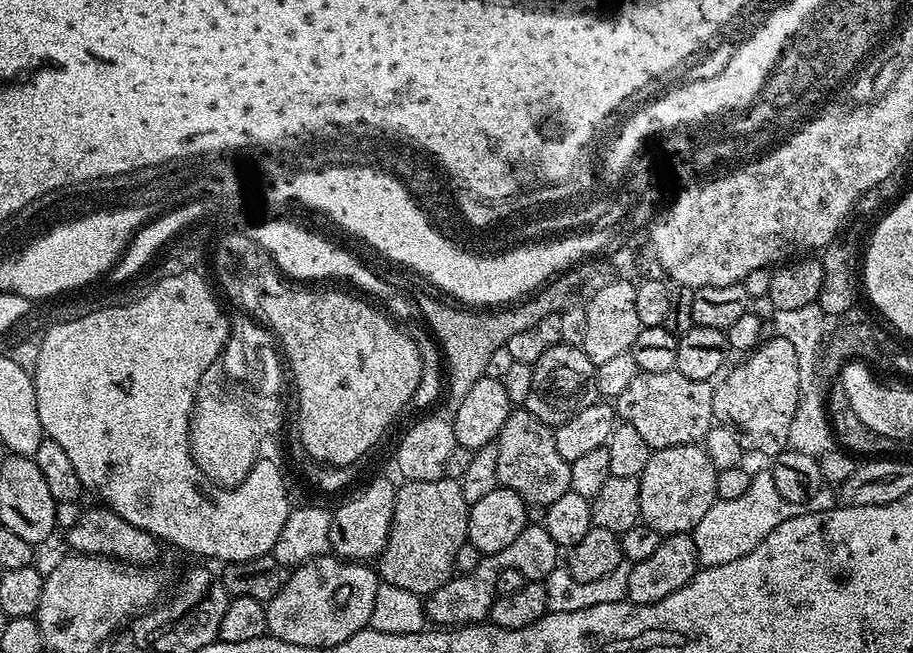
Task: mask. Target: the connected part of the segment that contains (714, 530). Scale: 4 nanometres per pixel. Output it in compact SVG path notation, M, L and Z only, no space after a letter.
M757 471L746 494L739 498L717 500L714 506L710 506L710 510L706 510L702 522L698 522L690 534L694 538L701 565L704 568L722 566L722 562L734 562L734 558L750 554L750 550L754 550L754 546L758 546L758 542L762 542L770 530L782 528L787 520L803 517L805 512L805 505L786 502L786 498L778 494L778 486L774 486L771 471Z

